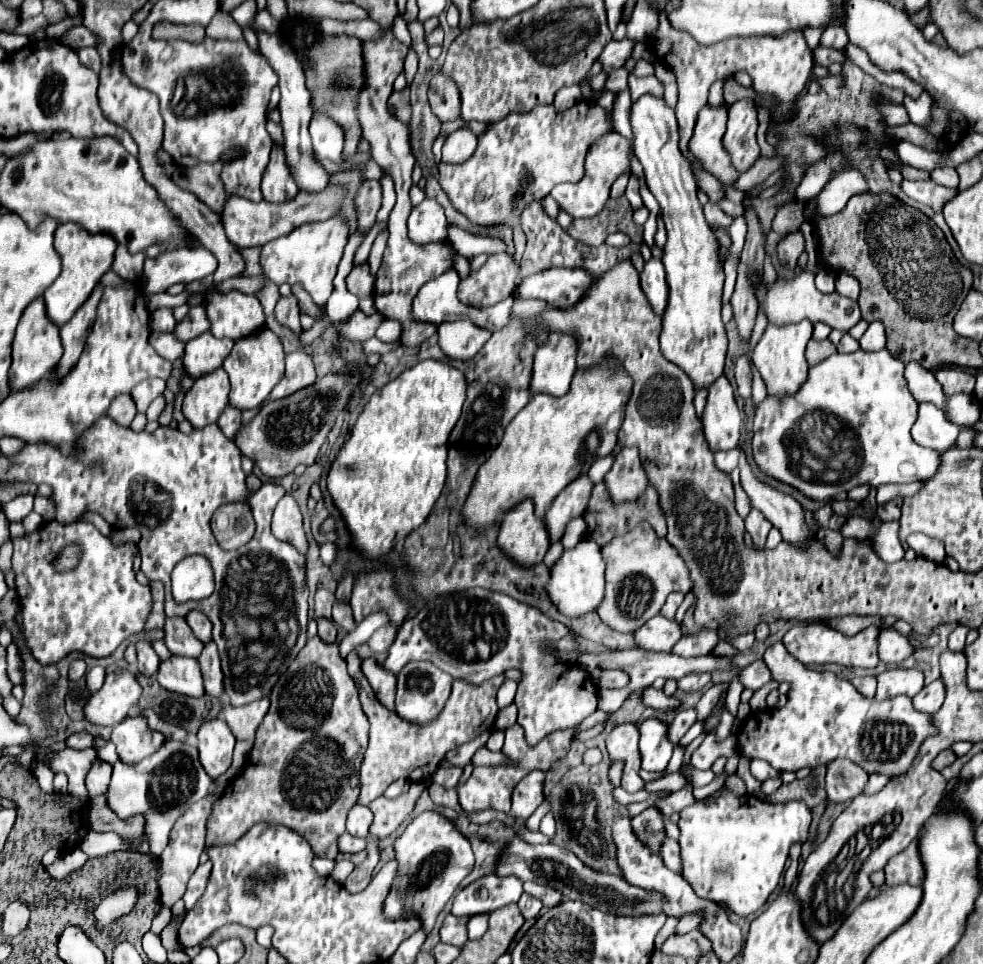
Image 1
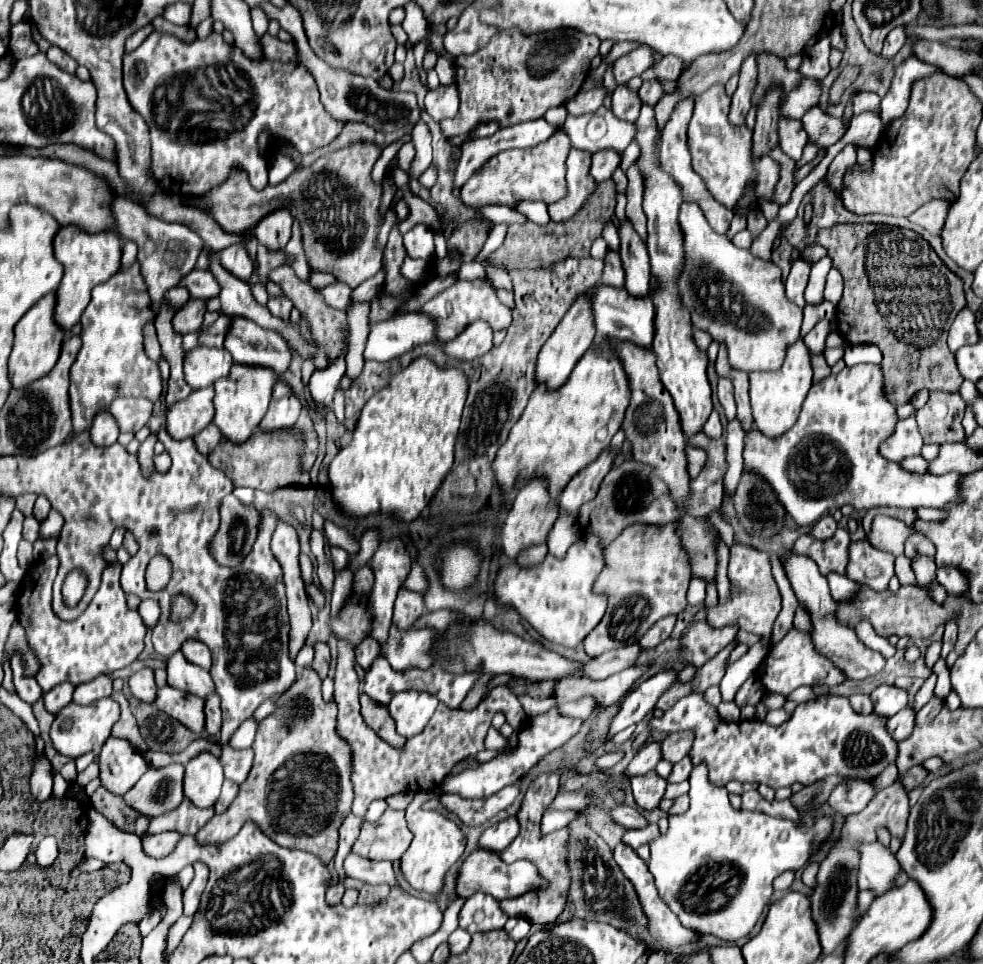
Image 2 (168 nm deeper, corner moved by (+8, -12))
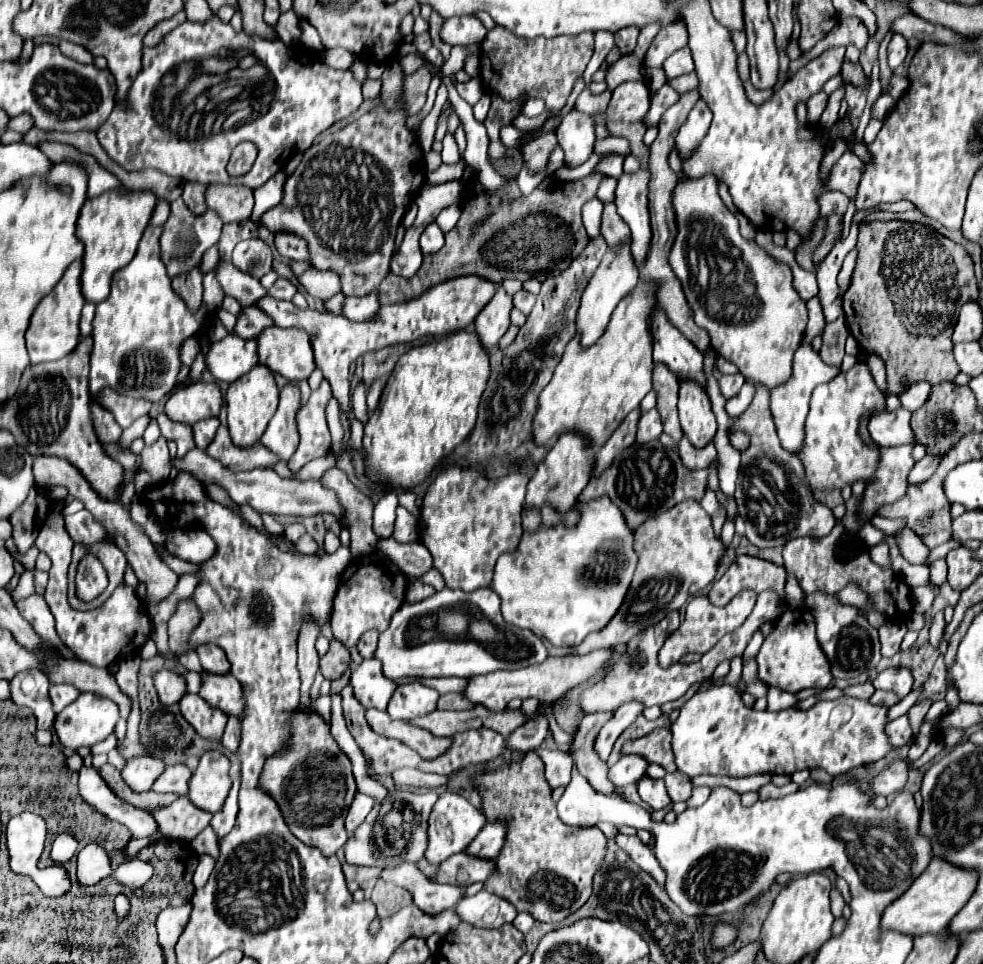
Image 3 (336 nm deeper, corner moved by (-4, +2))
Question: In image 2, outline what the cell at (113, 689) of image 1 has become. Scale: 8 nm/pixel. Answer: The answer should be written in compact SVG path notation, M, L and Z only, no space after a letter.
M110 696L100 698L88 706L80 706L76 702L70 702L66 708L62 708L56 714L56 720L54 720L52 730L50 730L50 738L54 742L54 748L60 754L64 754L68 758L78 758L86 752L102 748L102 744L108 740L112 726L118 718L120 718L120 704Z

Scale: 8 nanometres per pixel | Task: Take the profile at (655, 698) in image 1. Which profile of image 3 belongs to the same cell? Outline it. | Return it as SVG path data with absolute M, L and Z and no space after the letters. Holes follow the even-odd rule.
M704 682L702 684L702 688L694 694L694 698L690 698L684 706L682 706L682 710L680 710L680 716L678 716L678 720L670 726L670 730L672 730L672 752L674 752L674 762L676 762L676 766L678 766L678 770L680 772L684 772L688 778L694 778L694 776L700 776L700 774L718 774L718 776L750 776L750 774L794 774L796 770L804 770L804 768L822 768L822 770L826 770L828 774L832 774L832 776L838 776L838 774L844 774L844 772L848 772L848 770L852 770L852 768L856 768L856 766L862 766L862 764L870 764L870 762L876 762L876 760L880 760L880 758L884 758L890 750L892 750L892 746L890 746L890 742L888 742L888 738L886 738L886 732L884 732L884 724L886 724L886 706L874 706L874 704L870 704L868 700L858 700L858 698L838 698L838 700L832 700L832 702L818 702L816 706L812 706L810 710L796 710L796 708L792 708L792 710L782 710L782 712L770 712L770 710L764 710L764 712L758 712L758 710L754 710L754 708L746 708L744 706L744 702L742 698L740 698L740 692L734 688L734 686L730 686L730 684L722 684L722 686L712 686L710 682ZM838 704L844 704L844 706L848 706L850 710L852 710L852 716L850 716L850 720L848 722L844 722L840 728L836 728L836 730L832 730L830 728L830 712L838 706Z

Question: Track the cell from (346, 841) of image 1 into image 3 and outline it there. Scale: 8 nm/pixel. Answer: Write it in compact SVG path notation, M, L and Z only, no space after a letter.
M402 864L396 868L382 870L382 880L388 880L396 886L404 886L418 908L424 908L426 914L438 914L450 910L464 896L464 888L454 886L434 886L414 864Z

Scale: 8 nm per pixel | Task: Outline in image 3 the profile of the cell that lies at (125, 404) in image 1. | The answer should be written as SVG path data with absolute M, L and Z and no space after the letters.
M90 406L92 412L92 426L96 432L98 442L102 444L110 444L110 442L118 442L122 428L114 422L114 416L108 410L102 410L102 406Z

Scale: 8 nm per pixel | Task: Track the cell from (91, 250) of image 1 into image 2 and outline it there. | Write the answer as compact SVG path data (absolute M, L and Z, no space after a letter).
M66 226L56 232L54 238L54 256L64 266L64 278L56 290L56 308L54 308L54 320L62 330L70 330L86 310L90 302L92 288L100 282L106 282L110 276L114 276L120 268L120 238L118 236L90 236L86 232L80 232L80 228Z

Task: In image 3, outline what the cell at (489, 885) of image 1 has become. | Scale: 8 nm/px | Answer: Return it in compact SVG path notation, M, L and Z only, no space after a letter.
M480 890L474 896L462 898L456 906L454 912L458 918L470 926L476 928L498 928L502 924L508 924L516 918L516 908L510 906L504 898L498 898L486 890Z

